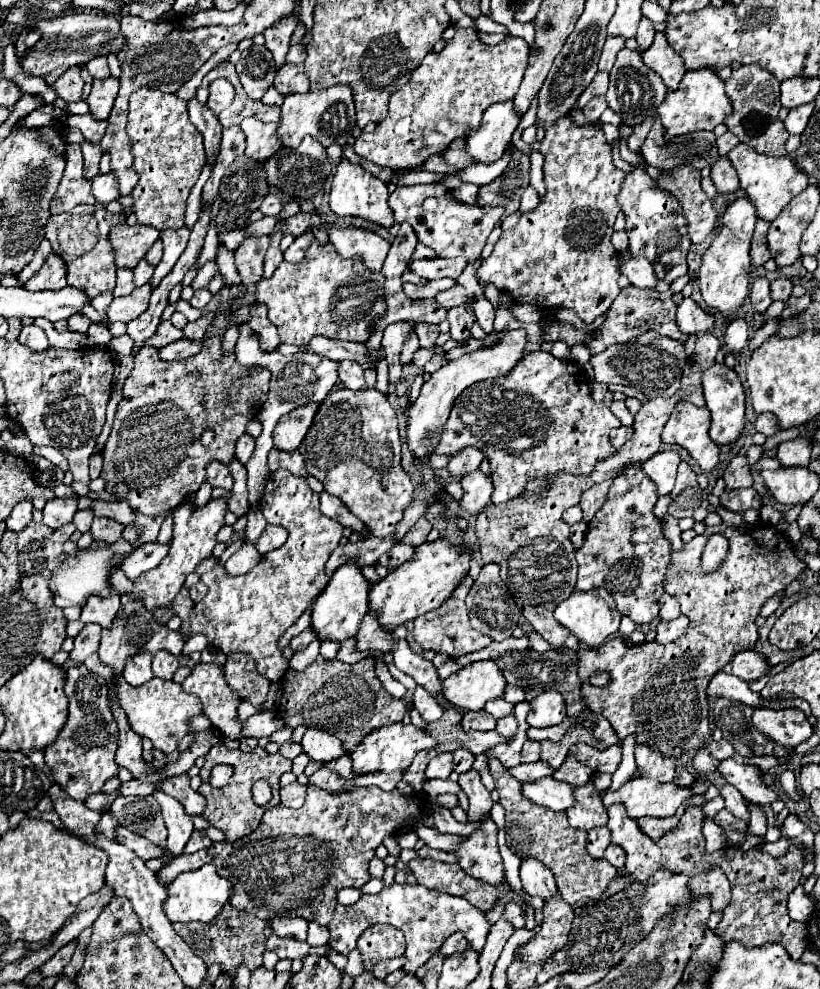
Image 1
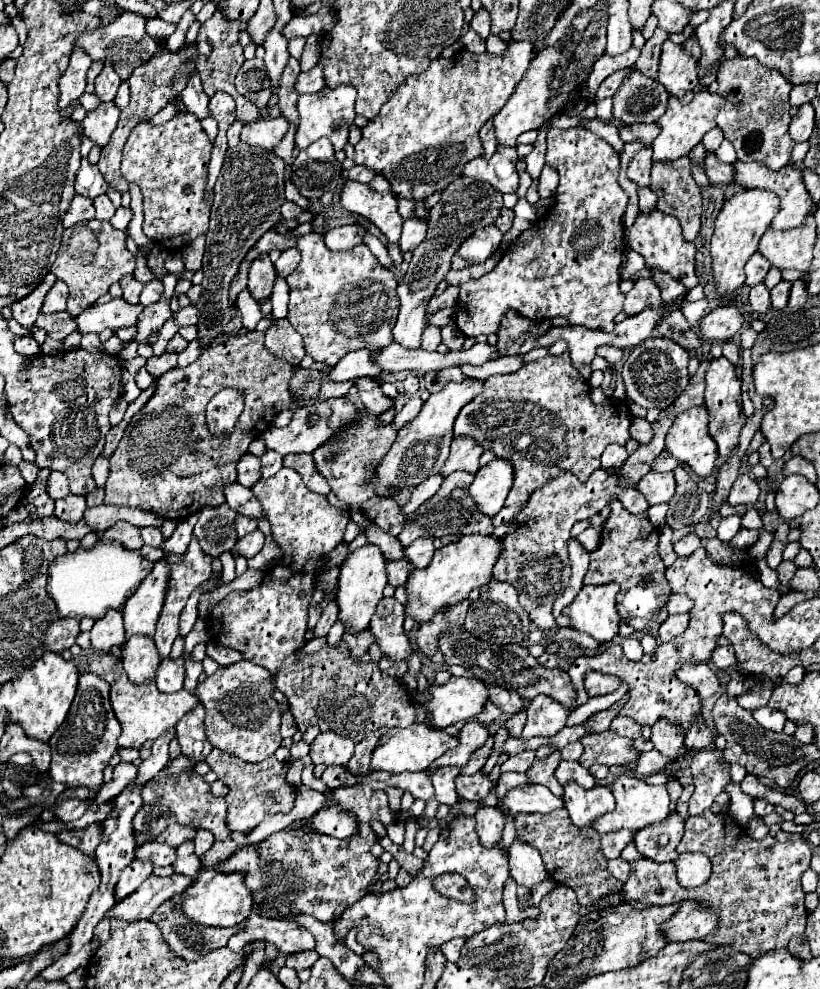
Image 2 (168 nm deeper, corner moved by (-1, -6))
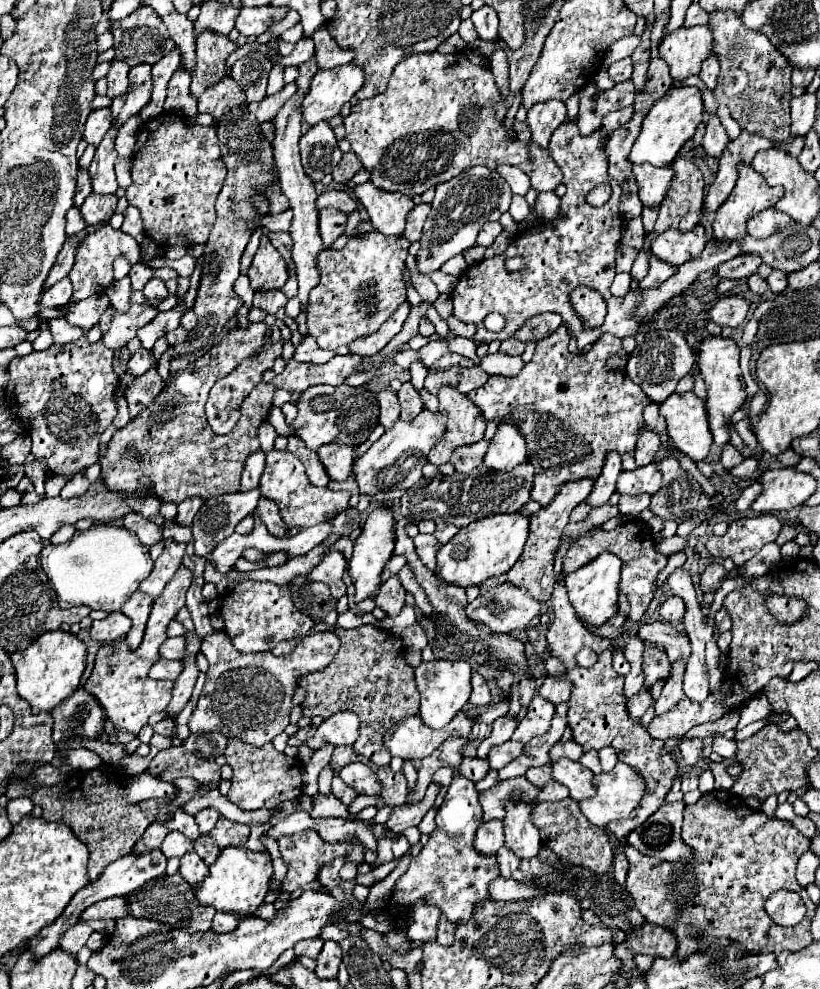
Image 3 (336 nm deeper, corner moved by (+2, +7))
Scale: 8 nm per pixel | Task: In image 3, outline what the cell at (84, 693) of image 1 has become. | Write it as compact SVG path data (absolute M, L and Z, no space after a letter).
M79 686L61 706L53 712L53 742L69 742L73 738L97 740L105 732L105 710L99 700L85 688Z

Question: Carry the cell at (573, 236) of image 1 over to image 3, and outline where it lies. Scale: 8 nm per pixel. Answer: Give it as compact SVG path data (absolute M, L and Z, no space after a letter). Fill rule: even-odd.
M563 122L551 136L549 154L555 164L563 172L563 184L567 186L565 196L561 196L559 216L551 222L535 222L529 230L519 232L513 242L509 244L505 256L519 256L525 260L525 268L517 272L509 272L503 264L503 258L481 260L459 278L455 290L451 292L453 298L453 316L461 322L471 322L477 326L475 344L491 342L491 340L505 340L509 338L523 322L541 312L557 312L561 314L563 322L567 322L569 332L575 334L579 350L587 344L593 344L601 334L613 334L617 338L633 336L639 324L629 316L633 306L640 302L641 291L629 292L623 298L611 294L609 286L615 276L615 252L621 240L621 226L623 218L619 214L619 196L621 188L613 178L607 174L607 152L603 146L603 132L601 128L589 136L583 136L573 122ZM599 184L611 186L611 198L601 208L591 206L585 196ZM577 286L587 286L597 290L607 302L607 316L605 322L597 328L587 328L575 308L571 306L571 292ZM499 312L505 318L505 328L501 332L489 332L483 326L487 314Z

